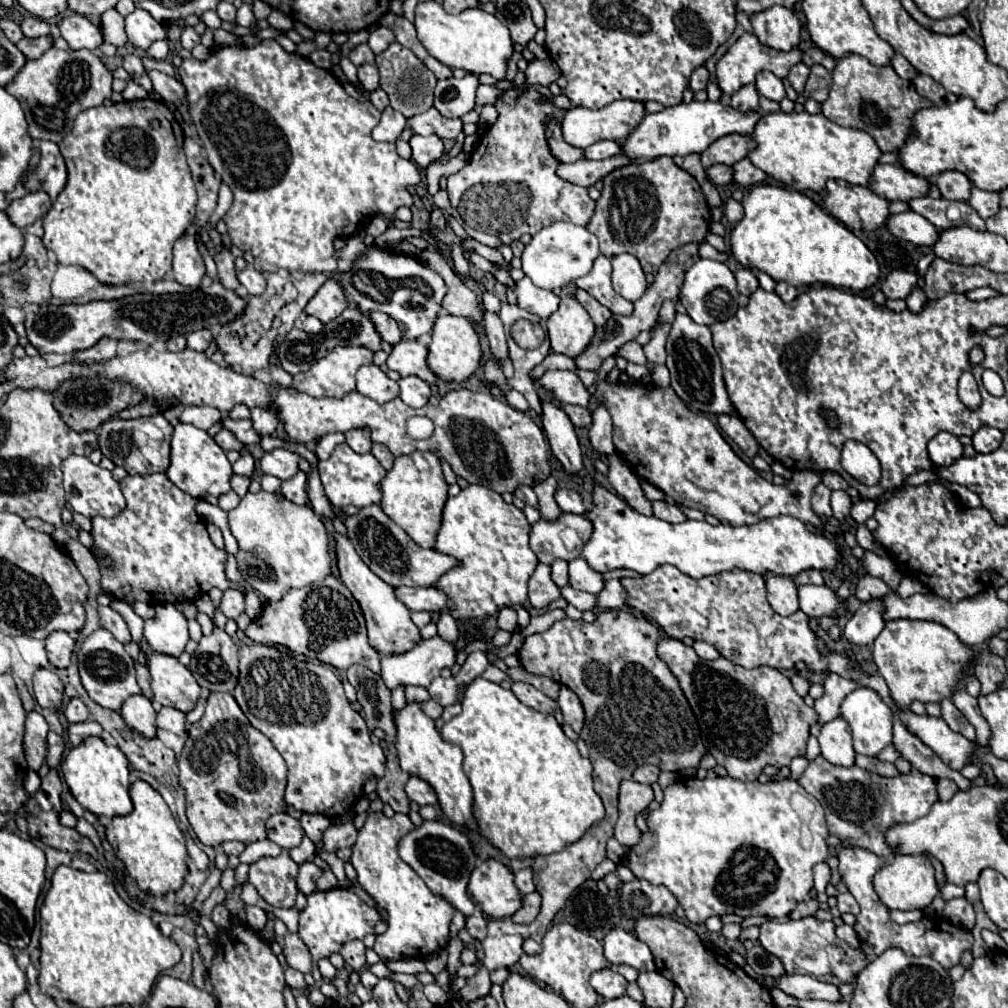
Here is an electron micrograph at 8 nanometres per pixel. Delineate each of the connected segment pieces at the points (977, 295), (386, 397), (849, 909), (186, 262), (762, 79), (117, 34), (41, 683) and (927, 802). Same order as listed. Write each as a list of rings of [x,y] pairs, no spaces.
[[[981,287],[981,289],[969,291],[965,297],[971,299],[971,301],[983,301],[983,299],[991,299],[991,297],[995,297],[995,295],[997,295],[995,289],[991,289],[991,287]]]
[[[371,363],[357,369],[357,391],[377,403],[385,403],[399,395],[399,385]]]
[[[841,893],[841,895],[837,897],[837,909],[839,909],[839,913],[853,913],[853,915],[857,915],[859,905],[857,905],[857,901],[853,899],[851,893]]]
[[[183,235],[173,245],[173,277],[185,287],[197,289],[205,275],[205,265],[197,249],[195,237]]]
[[[761,71],[757,73],[757,81],[755,87],[759,91],[759,95],[771,99],[771,101],[781,101],[785,97],[785,89],[783,89],[783,81],[777,79],[771,71]]]
[[[109,9],[101,15],[101,33],[103,33],[103,41],[115,47],[123,47],[127,43],[123,17],[115,9]]]
[[[37,669],[37,673],[33,675],[33,691],[35,691],[35,701],[39,707],[61,711],[63,683],[53,671]]]
[[[821,755],[807,765],[799,785],[811,793],[825,809],[825,821],[831,835],[837,835],[851,845],[869,849],[879,857],[893,855],[893,849],[883,839],[887,827],[895,823],[909,823],[927,815],[931,805],[937,801],[935,779],[919,773],[917,769],[911,769],[909,775],[887,779],[859,769],[857,765],[849,769],[831,765]]]

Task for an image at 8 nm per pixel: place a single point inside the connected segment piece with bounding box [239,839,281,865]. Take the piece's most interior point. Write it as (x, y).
(254, 852)

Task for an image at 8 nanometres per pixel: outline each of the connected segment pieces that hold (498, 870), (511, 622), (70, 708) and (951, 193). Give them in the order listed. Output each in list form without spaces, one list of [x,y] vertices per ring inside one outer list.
[[[497,859],[479,863],[469,879],[469,897],[489,917],[511,917],[521,909],[521,895],[513,885],[513,873]]]
[[[503,607],[497,615],[497,625],[499,629],[505,629],[505,631],[515,631],[517,627],[517,613],[513,607]]]
[[[73,697],[65,707],[65,717],[67,717],[69,723],[81,723],[81,721],[87,721],[89,711],[87,711],[87,707],[85,707],[85,703],[81,699]]]
[[[943,171],[937,175],[935,185],[941,191],[943,199],[953,199],[953,201],[967,201],[969,191],[973,183],[959,171]]]

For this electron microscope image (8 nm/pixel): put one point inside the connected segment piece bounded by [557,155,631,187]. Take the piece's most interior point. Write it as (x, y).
(583, 172)

